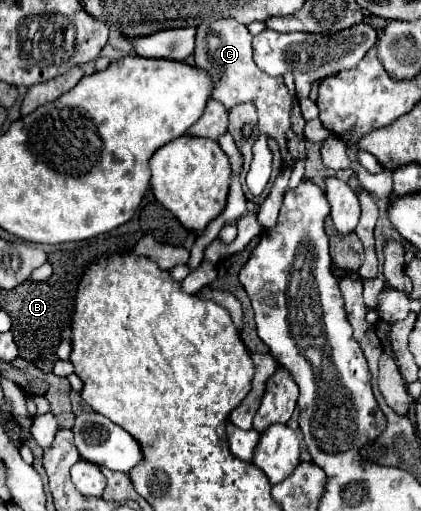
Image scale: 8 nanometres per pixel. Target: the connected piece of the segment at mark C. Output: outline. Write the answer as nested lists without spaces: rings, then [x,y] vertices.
[[[233,18],[201,22],[197,28],[197,48],[195,48],[195,64],[209,72],[213,78],[213,92],[211,98],[219,100],[227,110],[241,102],[251,102],[259,114],[259,130],[267,132],[271,138],[277,140],[281,158],[285,166],[293,166],[301,160],[307,160],[305,140],[291,130],[291,114],[293,114],[293,96],[285,88],[283,78],[271,78],[257,68],[253,60],[251,48],[251,34],[247,26],[239,24]]]

